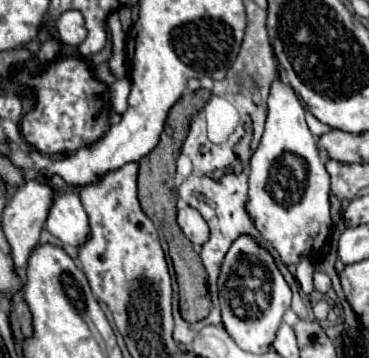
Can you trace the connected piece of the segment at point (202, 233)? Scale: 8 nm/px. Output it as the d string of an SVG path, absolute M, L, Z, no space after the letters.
M184 206L178 210L178 226L182 228L184 236L196 246L202 246L208 240L208 224L198 214L198 210L190 206Z

